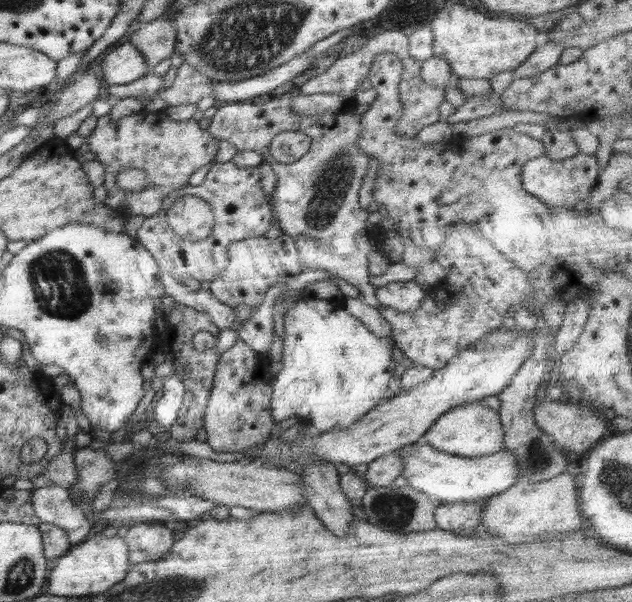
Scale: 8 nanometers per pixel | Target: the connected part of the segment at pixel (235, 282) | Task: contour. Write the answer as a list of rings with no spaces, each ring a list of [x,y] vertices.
[[[281,234],[276,238],[246,238],[240,242],[234,242],[228,246],[229,262],[216,278],[210,282],[209,290],[212,295],[229,305],[231,308],[245,303],[252,309],[258,309],[265,298],[265,293],[281,277],[298,275],[302,267],[298,267],[298,250],[294,251],[295,239],[291,235]]]

